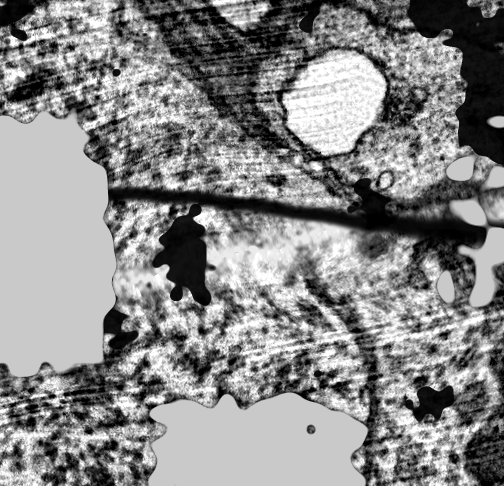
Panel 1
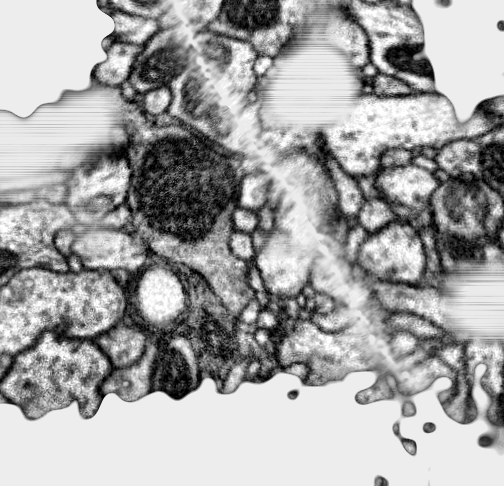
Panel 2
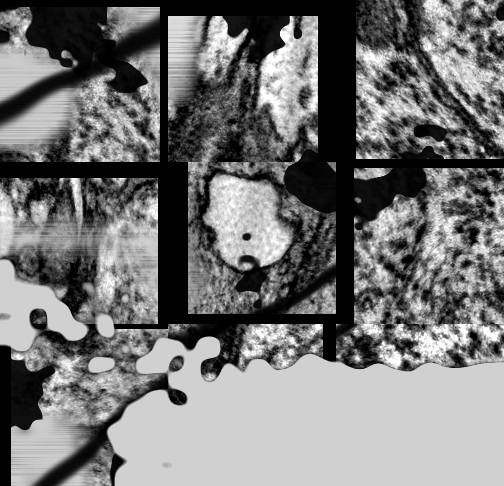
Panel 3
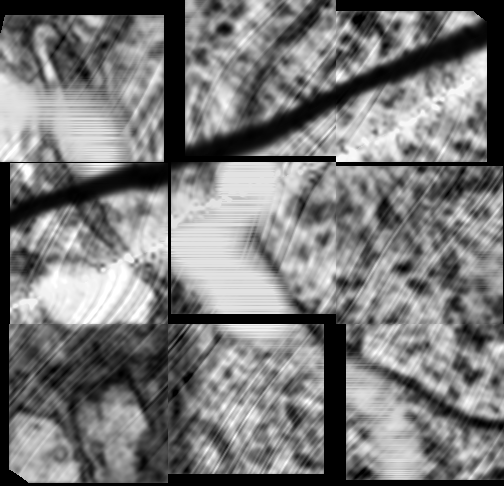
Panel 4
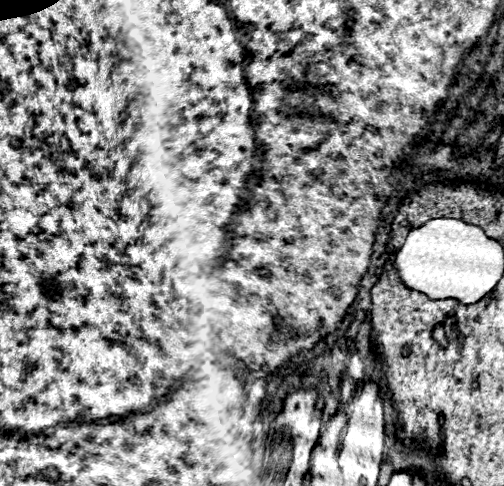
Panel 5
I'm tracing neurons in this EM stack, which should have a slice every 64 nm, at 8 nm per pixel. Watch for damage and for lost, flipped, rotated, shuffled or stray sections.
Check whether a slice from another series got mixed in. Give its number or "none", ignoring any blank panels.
2

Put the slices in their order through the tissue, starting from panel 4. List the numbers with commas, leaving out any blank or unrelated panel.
4, 1, 5, 3

